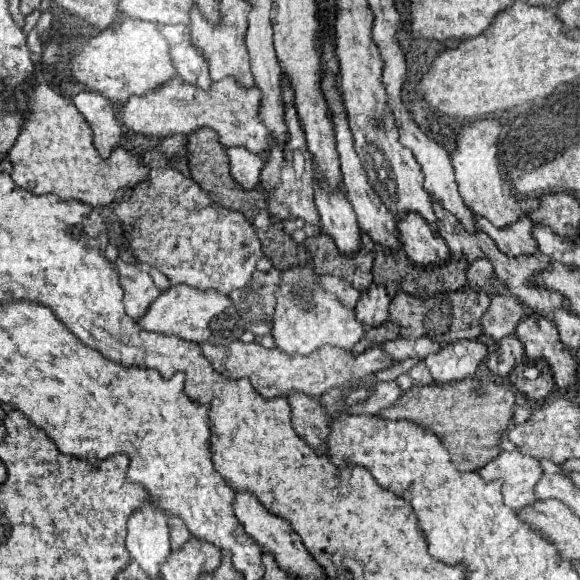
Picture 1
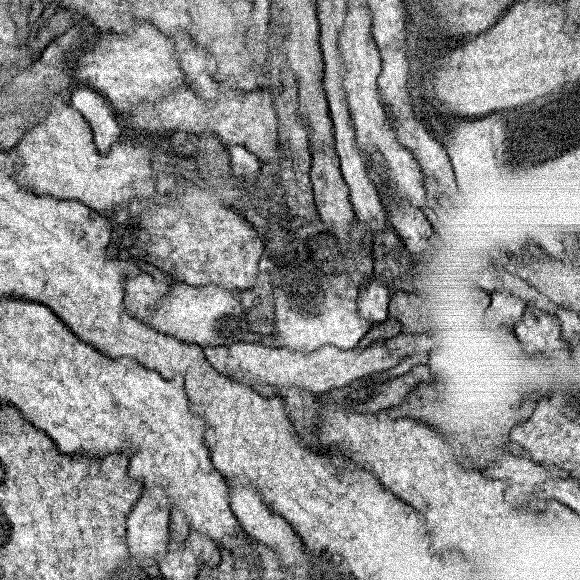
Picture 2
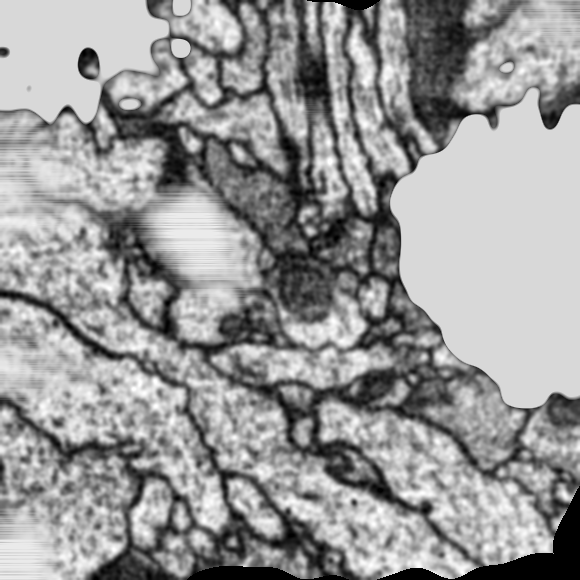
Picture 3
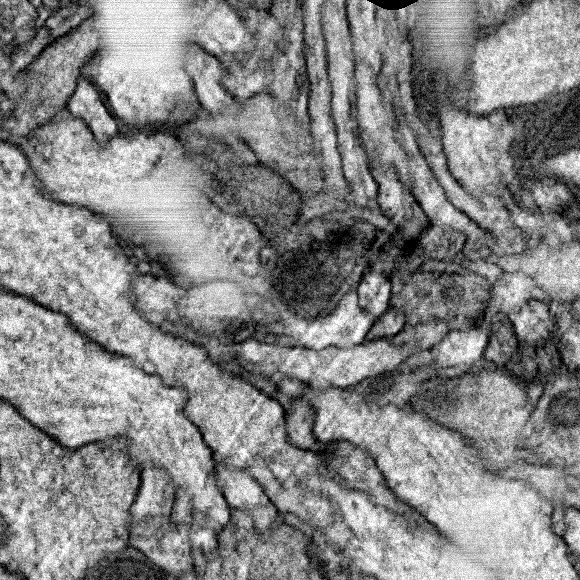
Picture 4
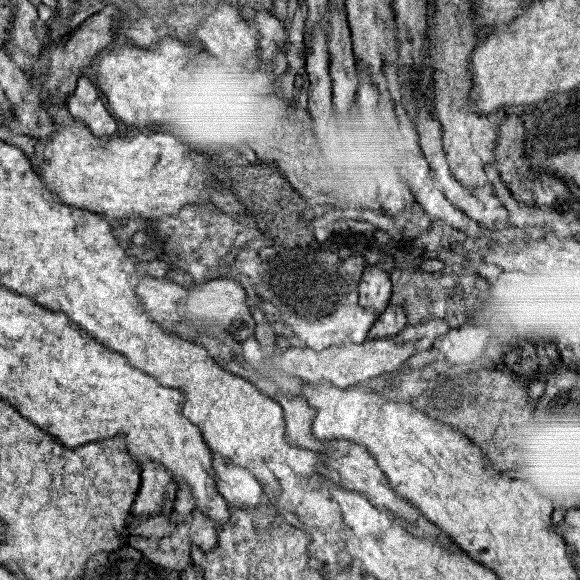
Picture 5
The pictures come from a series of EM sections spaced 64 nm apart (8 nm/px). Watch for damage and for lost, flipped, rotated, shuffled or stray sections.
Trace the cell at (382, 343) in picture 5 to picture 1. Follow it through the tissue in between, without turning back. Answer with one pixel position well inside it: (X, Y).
(272, 373)

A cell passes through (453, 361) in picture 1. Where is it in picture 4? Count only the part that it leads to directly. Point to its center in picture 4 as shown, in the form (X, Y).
(460, 347)

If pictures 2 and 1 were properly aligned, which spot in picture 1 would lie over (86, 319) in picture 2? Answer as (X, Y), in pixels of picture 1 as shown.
(86, 319)

